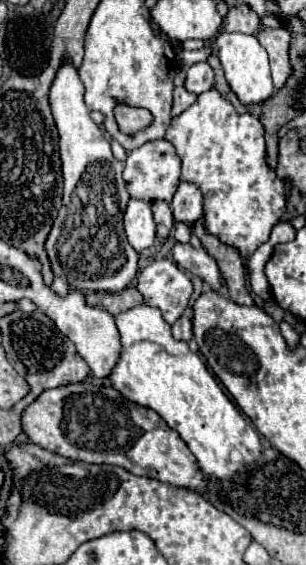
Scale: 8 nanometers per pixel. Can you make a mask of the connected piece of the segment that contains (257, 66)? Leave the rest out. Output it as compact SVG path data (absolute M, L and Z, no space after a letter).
M220 32L212 42L206 42L204 48L196 50L196 52L182 52L180 54L180 68L188 70L192 64L196 62L206 62L210 56L218 56L222 68L224 68L224 76L228 86L232 88L232 92L238 96L238 100L248 106L248 104L262 104L264 100L268 100L270 96L276 94L276 88L272 84L272 76L270 76L270 64L268 64L268 54L266 50L260 46L256 36L248 36L248 34L238 34L238 32Z

